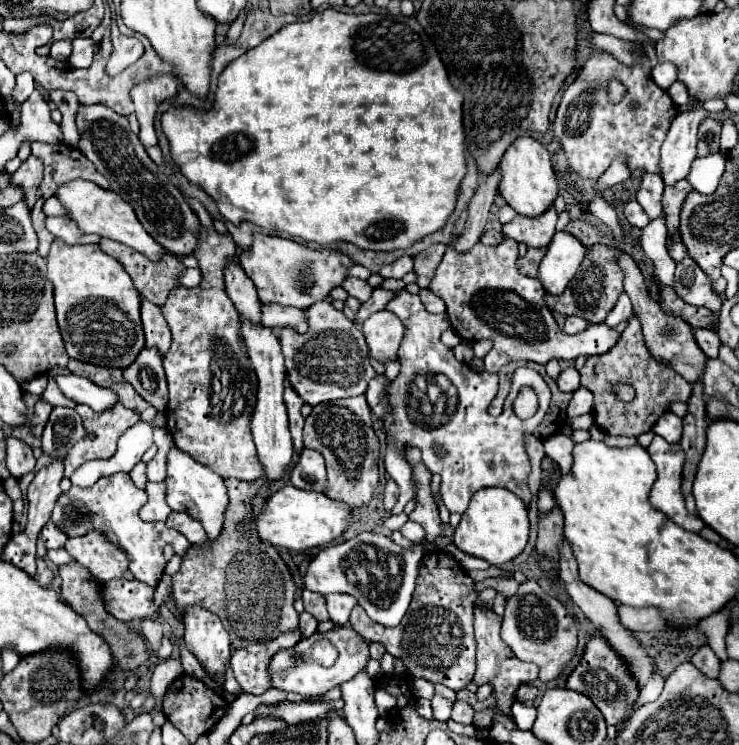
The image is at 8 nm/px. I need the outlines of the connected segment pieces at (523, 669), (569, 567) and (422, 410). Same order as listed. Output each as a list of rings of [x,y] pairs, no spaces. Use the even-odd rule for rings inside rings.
[[[474,609],[474,635],[476,635],[476,643],[478,643],[478,653],[476,653],[476,675],[474,681],[478,685],[482,683],[492,683],[496,697],[498,697],[498,705],[496,711],[504,711],[510,713],[510,697],[514,695],[514,691],[518,689],[520,683],[524,681],[534,681],[538,679],[538,667],[534,663],[524,663],[520,661],[510,647],[500,639],[500,625],[502,625],[502,617],[496,615],[492,609]]]
[[[564,541],[562,547],[560,547],[560,579],[562,579],[562,583],[566,585],[566,591],[568,591],[568,595],[572,597],[572,601],[574,601],[574,603],[580,607],[580,611],[586,615],[586,619],[592,621],[592,625],[598,629],[598,633],[604,637],[604,641],[606,641],[606,643],[616,651],[616,655],[624,661],[626,669],[628,669],[628,673],[634,677],[636,685],[638,685],[638,687],[644,687],[644,685],[658,673],[656,661],[648,655],[648,649],[642,645],[642,641],[636,637],[636,633],[622,625],[620,617],[618,617],[618,605],[616,605],[612,599],[608,599],[606,595],[602,595],[602,593],[594,591],[592,587],[580,583],[580,579],[578,579],[578,575],[576,575],[574,557],[570,555],[570,545],[568,545],[566,541]]]
[[[400,289],[392,301],[388,301],[386,305],[388,311],[396,313],[400,317],[400,321],[404,323],[406,327],[406,333],[404,333],[404,339],[400,343],[400,349],[398,349],[398,359],[402,363],[402,369],[398,373],[398,377],[392,381],[390,389],[388,389],[388,413],[386,413],[386,419],[384,419],[384,429],[386,429],[386,435],[388,435],[388,449],[386,449],[386,457],[384,457],[384,467],[388,471],[388,475],[398,483],[400,487],[400,497],[392,509],[392,513],[402,513],[404,511],[404,505],[412,499],[414,495],[414,485],[412,485],[412,469],[410,465],[400,457],[400,449],[404,445],[412,445],[412,447],[418,447],[422,451],[422,461],[424,465],[432,471],[432,473],[440,473],[442,477],[442,497],[444,497],[444,505],[448,507],[450,513],[464,513],[466,507],[468,507],[468,501],[472,497],[474,491],[482,489],[482,487],[504,487],[504,489],[510,489],[516,497],[520,497],[524,501],[524,505],[530,505],[532,501],[532,493],[530,493],[530,487],[528,487],[528,475],[530,475],[530,459],[528,459],[528,453],[526,453],[526,447],[524,447],[524,439],[528,435],[532,435],[532,431],[536,429],[536,425],[542,421],[542,417],[546,415],[548,411],[548,405],[550,405],[550,389],[546,385],[546,381],[536,373],[534,369],[528,369],[528,367],[519,367],[515,370],[512,380],[510,392],[505,400],[503,412],[500,416],[494,418],[488,415],[486,407],[490,405],[490,401],[494,399],[496,395],[496,389],[498,389],[498,375],[490,375],[490,373],[478,373],[478,371],[472,371],[470,365],[458,361],[452,353],[452,349],[448,349],[446,345],[442,345],[440,341],[440,335],[446,327],[450,327],[450,319],[448,319],[448,313],[428,313],[420,301],[418,295],[412,295],[408,293],[406,289]],[[436,375],[444,375],[450,383],[452,383],[452,389],[432,389],[432,383],[434,383],[434,377]],[[420,379],[430,379],[426,389],[420,389],[418,383]],[[524,385],[530,385],[536,393],[538,393],[538,411],[532,419],[528,421],[522,421],[516,417],[514,413],[513,403],[520,391],[520,387]],[[394,439],[400,439],[400,443],[394,443]]]

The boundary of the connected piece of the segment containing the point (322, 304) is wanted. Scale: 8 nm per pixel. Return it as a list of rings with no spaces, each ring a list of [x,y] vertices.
[[[318,301],[308,307],[308,331],[296,333],[290,329],[280,331],[282,353],[286,359],[288,381],[304,403],[318,405],[342,397],[356,397],[366,393],[368,381],[376,371],[368,359],[368,345],[358,325],[354,325],[342,311],[336,311],[328,301]]]

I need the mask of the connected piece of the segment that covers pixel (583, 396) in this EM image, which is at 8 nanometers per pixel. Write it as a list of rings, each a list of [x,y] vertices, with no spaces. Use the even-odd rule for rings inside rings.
[[[580,387],[574,391],[570,403],[568,403],[568,409],[566,409],[566,419],[568,423],[584,413],[592,413],[594,409],[594,395],[586,389],[586,387]]]

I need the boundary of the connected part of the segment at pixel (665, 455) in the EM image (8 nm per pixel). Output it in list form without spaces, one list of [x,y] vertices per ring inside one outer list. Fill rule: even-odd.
[[[656,435],[648,447],[648,453],[656,463],[656,471],[658,471],[658,479],[654,481],[650,491],[650,505],[666,513],[680,527],[700,533],[704,527],[704,521],[686,511],[684,497],[680,493],[682,463],[684,463],[682,447],[670,445],[666,439]]]

